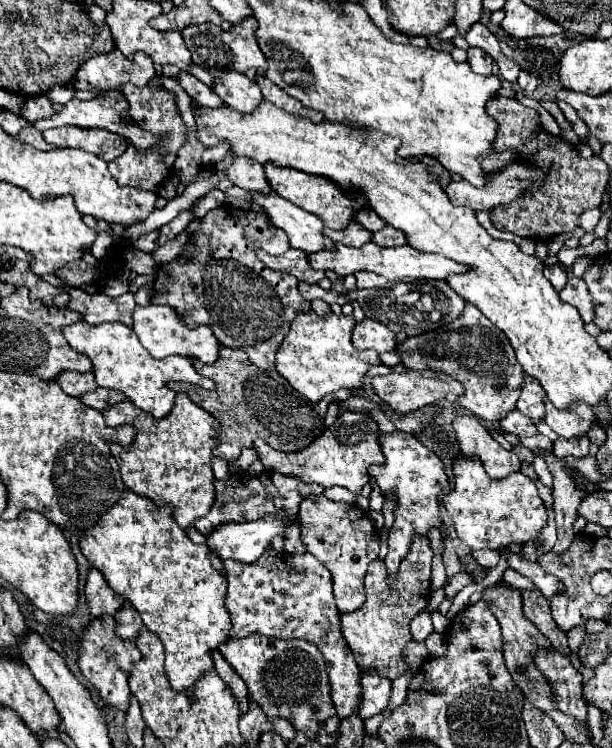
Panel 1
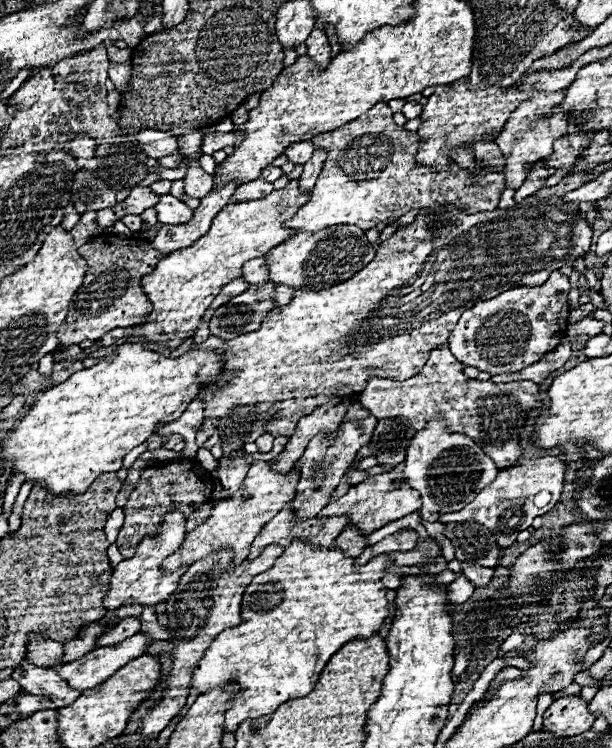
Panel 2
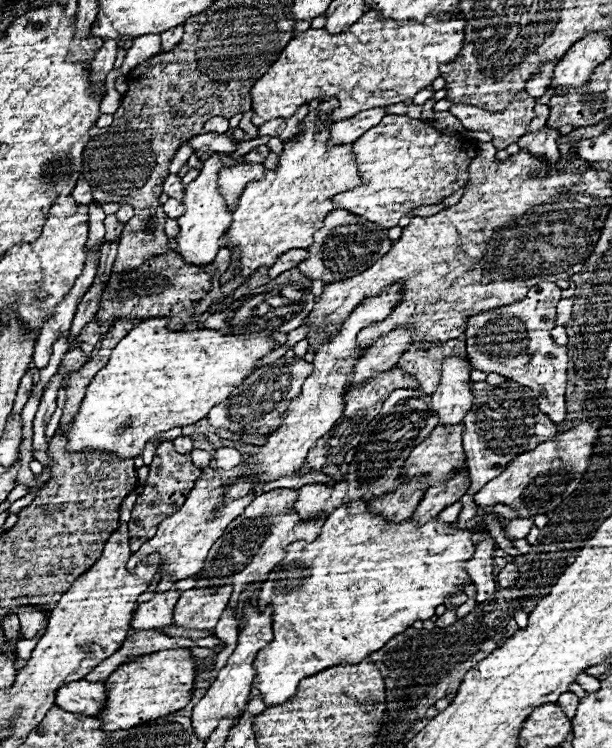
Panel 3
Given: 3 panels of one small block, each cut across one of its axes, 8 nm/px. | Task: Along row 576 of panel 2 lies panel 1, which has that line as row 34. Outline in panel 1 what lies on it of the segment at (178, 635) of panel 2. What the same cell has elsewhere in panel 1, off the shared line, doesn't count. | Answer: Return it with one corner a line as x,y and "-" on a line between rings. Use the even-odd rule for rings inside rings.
248,16
242,22
232,24
230,30
222,30
214,24
190,24
180,34
184,38
186,48
192,54
192,62
204,68
206,72
210,72
212,76
218,76
218,74
224,74
226,70
238,70
238,72
246,72
248,68
266,70
266,58
258,50
258,44
254,38
254,26
258,24
254,22
252,16

